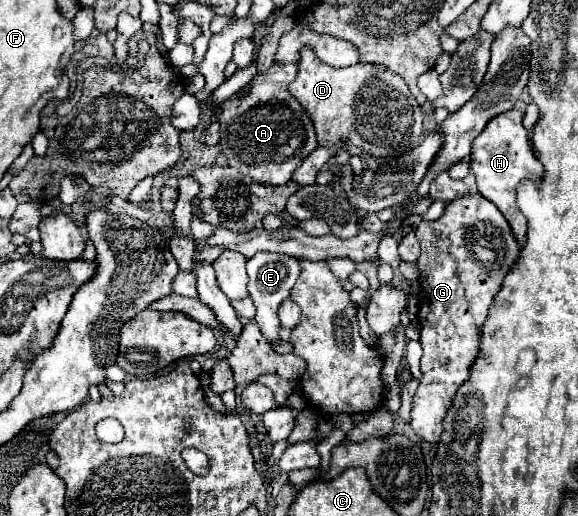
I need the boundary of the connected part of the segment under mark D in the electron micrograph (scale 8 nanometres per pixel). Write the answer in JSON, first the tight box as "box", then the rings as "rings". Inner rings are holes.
{"box":[290,48,422,158],"rings":[[[302,48],[298,58],[298,76],[290,84],[290,94],[306,108],[318,138],[318,146],[324,148],[352,148],[358,146],[364,154],[374,158],[394,156],[402,152],[408,142],[414,146],[422,138],[422,110],[412,96],[406,82],[380,64],[352,64],[346,68],[332,68],[322,64],[310,52]]]}

